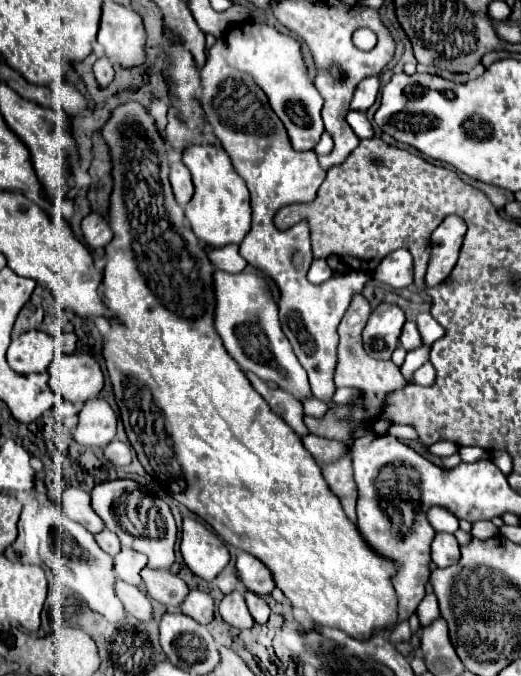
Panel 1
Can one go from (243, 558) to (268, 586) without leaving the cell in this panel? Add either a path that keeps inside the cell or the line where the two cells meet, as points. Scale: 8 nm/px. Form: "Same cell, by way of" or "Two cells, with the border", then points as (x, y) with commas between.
Same cell, by way of (260, 589)

